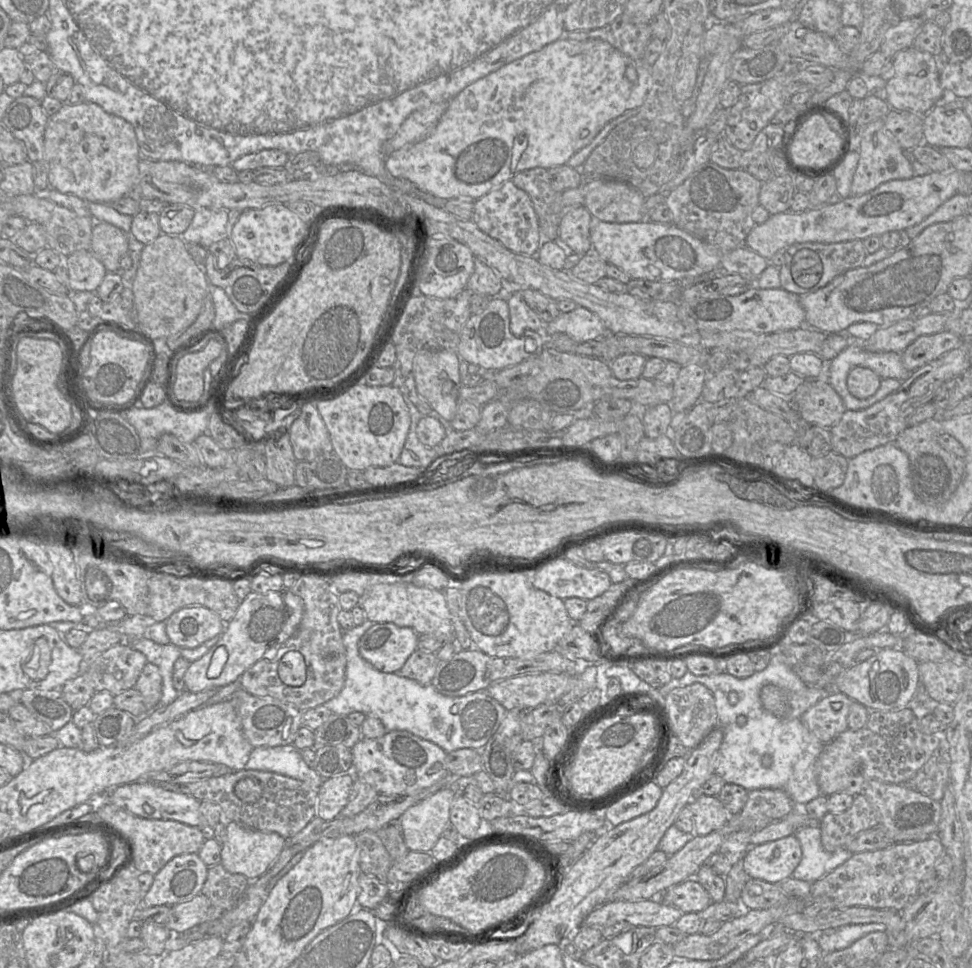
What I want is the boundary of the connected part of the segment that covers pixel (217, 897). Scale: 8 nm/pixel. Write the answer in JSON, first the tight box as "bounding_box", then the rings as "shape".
{"bounding_box":[179,863,278,940],"shape":[[[221,863],[208,867],[207,878],[201,890],[201,894],[206,896],[211,904],[207,912],[207,920],[179,934],[190,940],[212,936],[222,938],[233,927],[242,922],[252,924],[260,907],[277,881],[278,874],[269,881],[266,888],[256,888],[254,884],[249,885],[245,876],[228,872]]]}

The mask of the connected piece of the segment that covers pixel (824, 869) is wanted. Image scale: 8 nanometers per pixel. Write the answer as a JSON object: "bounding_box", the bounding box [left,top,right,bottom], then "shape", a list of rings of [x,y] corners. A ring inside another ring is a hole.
{"bounding_box":[792,822,853,883],"shape":[[[820,822],[798,829],[794,836],[802,849],[802,858],[792,873],[792,878],[814,883],[848,860],[853,853],[846,848],[826,851],[821,842]]]}

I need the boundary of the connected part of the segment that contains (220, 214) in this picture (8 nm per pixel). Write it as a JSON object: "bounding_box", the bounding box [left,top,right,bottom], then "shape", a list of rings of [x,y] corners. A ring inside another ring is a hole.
{"bounding_box":[177,209,229,248],"shape":[[[196,209],[194,217],[184,233],[177,235],[185,243],[199,244],[207,248],[228,237],[229,209]]]}

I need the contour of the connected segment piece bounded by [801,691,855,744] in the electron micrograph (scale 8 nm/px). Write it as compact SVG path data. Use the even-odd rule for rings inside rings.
M833 691L810 707L801 721L824 744L848 729L847 717L851 698L840 691Z

